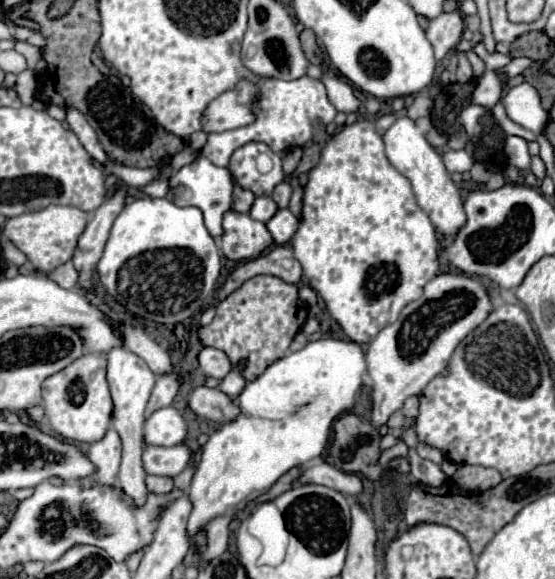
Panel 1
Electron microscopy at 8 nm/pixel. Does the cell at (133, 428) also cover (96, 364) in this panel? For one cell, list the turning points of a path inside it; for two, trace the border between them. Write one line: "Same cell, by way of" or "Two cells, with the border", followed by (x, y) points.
Two cells, with the border (107, 378), (113, 402), (113, 414), (111, 417), (110, 428)

